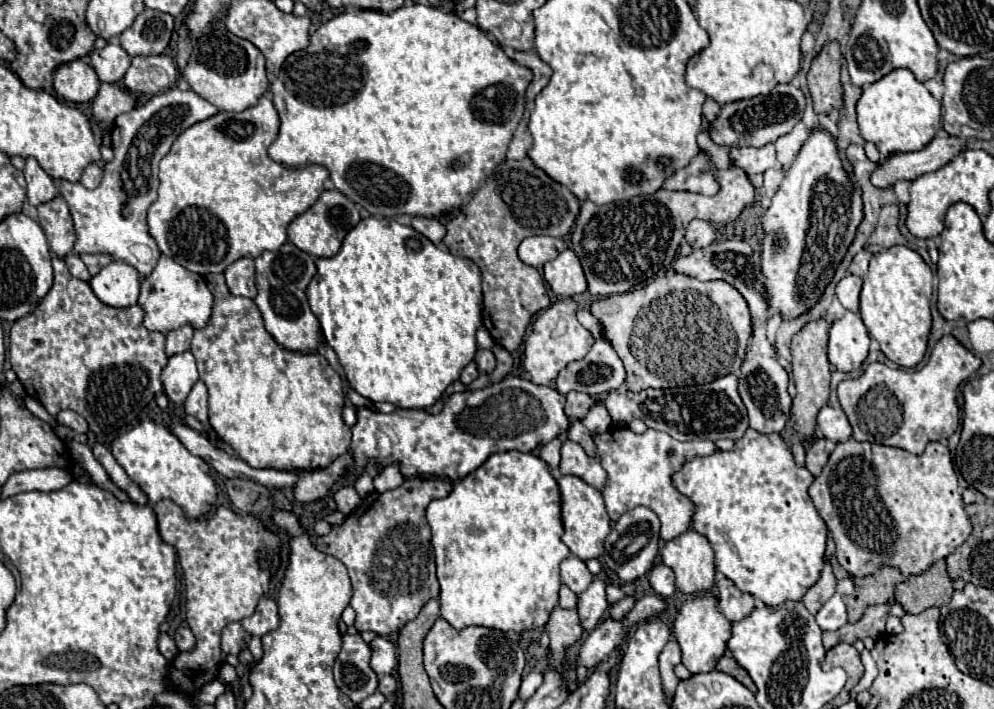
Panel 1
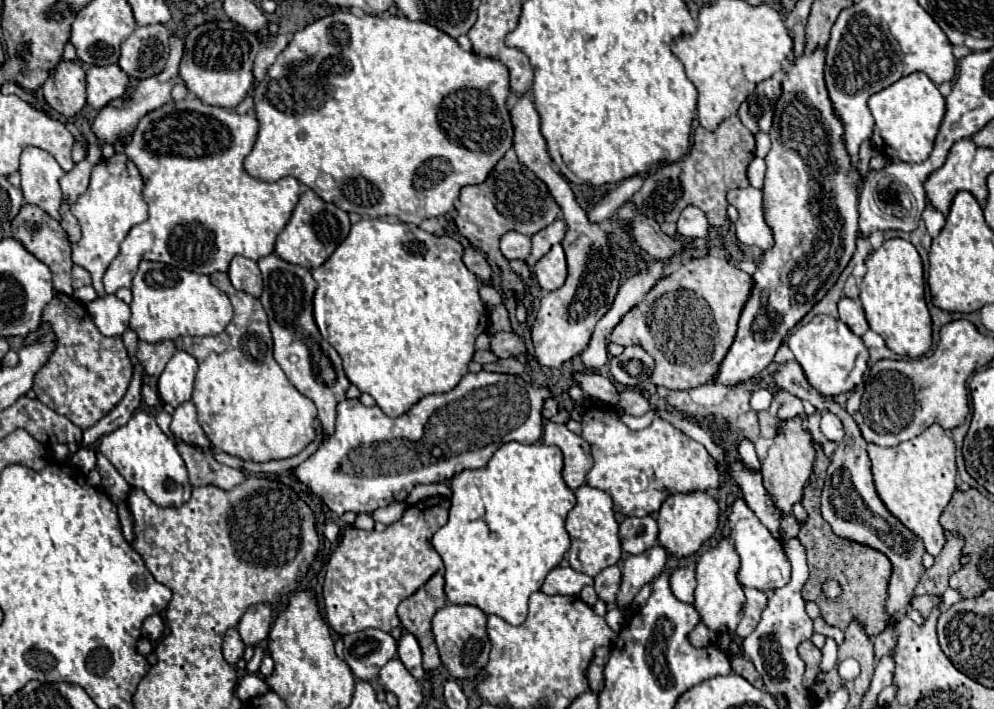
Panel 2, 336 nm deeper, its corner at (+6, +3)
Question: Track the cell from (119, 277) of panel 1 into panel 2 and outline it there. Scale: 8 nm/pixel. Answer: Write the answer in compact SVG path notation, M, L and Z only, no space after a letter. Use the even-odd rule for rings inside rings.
M104 295L88 303L88 313L100 333L108 337L122 335L130 321L130 307L116 295Z

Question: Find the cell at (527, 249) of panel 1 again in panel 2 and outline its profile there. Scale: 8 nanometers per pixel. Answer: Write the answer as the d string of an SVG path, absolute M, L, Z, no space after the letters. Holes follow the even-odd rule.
M508 231L502 241L500 241L500 249L504 253L506 259L528 259L530 251L532 251L532 241L530 237L516 233L516 231Z

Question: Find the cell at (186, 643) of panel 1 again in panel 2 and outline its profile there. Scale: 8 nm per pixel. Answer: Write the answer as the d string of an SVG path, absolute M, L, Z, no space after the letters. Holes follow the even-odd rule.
M152 615L152 617L148 617L148 619L144 621L142 635L144 635L144 637L148 637L152 643L156 643L156 641L162 637L164 629L166 629L166 625L164 625L164 619L162 619L160 615Z

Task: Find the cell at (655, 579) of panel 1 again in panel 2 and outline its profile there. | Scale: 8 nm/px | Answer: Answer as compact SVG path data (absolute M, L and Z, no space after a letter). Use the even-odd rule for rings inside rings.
M680 567L680 569L672 571L672 575L670 575L670 589L672 589L676 599L680 599L682 603L692 603L694 601L694 587L696 587L694 569Z

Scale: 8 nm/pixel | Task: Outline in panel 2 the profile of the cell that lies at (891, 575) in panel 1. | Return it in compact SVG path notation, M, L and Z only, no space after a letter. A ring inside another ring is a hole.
M814 443L816 449L816 461L814 461L814 479L806 483L802 491L802 507L808 513L808 521L802 525L798 539L806 547L808 553L808 567L810 567L810 579L806 581L802 589L802 597L806 601L814 601L820 607L822 617L828 625L846 629L852 621L862 623L864 631L868 635L880 635L886 627L886 597L888 597L888 579L892 573L892 565L888 557L880 551L874 551L866 545L840 539L832 533L830 525L820 515L820 493L826 477L826 469L830 465L830 459L822 453L822 447ZM822 579L838 579L842 587L842 595L830 603L826 595L822 595Z

